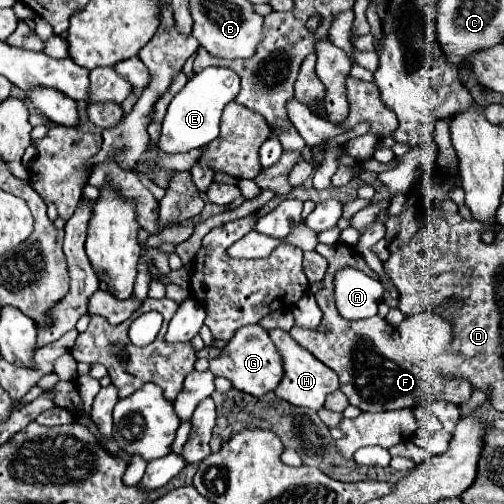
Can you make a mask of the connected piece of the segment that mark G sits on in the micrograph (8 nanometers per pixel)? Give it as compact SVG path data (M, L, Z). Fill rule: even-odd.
M246 325L240 327L234 337L224 345L224 349L220 351L218 357L210 359L210 371L216 377L224 377L232 383L234 389L250 393L254 397L262 397L268 391L274 391L276 385L282 379L282 359L272 343L272 339L268 337L268 331L262 329L260 325Z

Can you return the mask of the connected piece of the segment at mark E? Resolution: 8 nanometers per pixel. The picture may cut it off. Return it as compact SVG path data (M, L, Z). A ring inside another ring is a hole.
M206 67L204 71L192 75L180 93L168 105L166 117L162 121L162 135L158 147L166 153L184 153L190 149L204 147L218 137L220 115L226 103L230 103L240 91L240 79L234 71L226 67Z

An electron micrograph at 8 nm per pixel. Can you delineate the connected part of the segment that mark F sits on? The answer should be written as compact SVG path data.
M318 243L316 251L326 257L328 269L322 279L322 289L316 293L316 303L322 309L322 325L320 329L306 329L306 327L292 327L290 335L298 345L308 349L314 357L318 357L326 367L336 371L340 377L340 391L348 397L352 405L362 411L386 411L386 409L402 409L402 407L418 407L432 399L446 399L455 405L460 405L470 399L472 383L464 377L451 378L446 383L439 376L432 365L433 359L418 359L412 355L400 339L398 327L407 317L398 308L391 308L385 317L370 317L362 321L346 321L338 315L334 307L332 295L332 277L338 267L352 265L364 271L370 277L378 277L376 271L368 267L368 263L356 253L354 247L346 243L336 245L322 245Z

